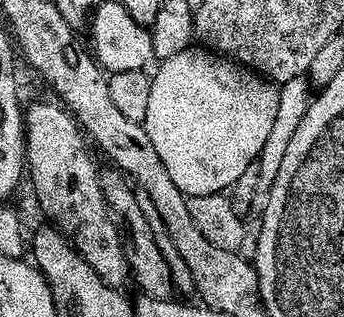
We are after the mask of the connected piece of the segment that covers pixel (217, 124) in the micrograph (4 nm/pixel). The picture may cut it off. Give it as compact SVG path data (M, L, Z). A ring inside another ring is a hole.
M193 47L182 51L182 55L174 55L174 59L166 59L160 66L160 70L151 78L152 90L150 91L150 111L146 111L144 120L144 130L150 135L150 143L154 143L154 148L158 150L158 155L162 158L162 163L166 163L166 171L170 171L170 179L174 179L174 184L178 186L178 191L182 191L184 196L209 197L215 193L224 195L231 190L232 186L238 183L238 179L246 174L246 169L251 164L256 163L263 153L266 139L270 136L270 131L274 128L277 120L280 90L273 82L263 78L258 73L244 68L243 65L221 55L211 52L203 47Z

